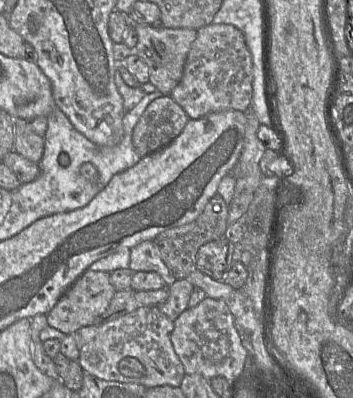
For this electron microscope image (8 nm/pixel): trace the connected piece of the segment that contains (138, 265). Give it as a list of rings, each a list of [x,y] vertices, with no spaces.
[[[153,241],[141,242],[131,249],[129,269],[133,272],[156,272],[163,278],[166,285],[171,285],[175,281]]]

